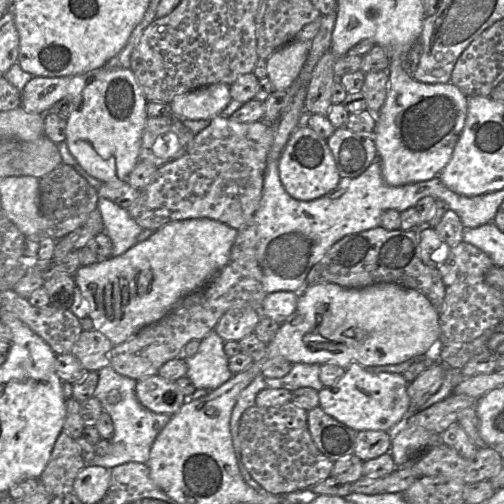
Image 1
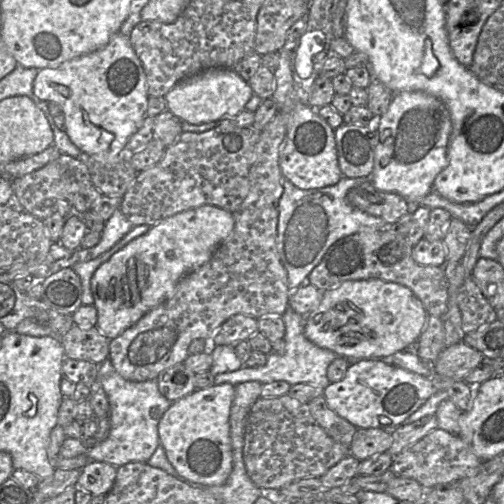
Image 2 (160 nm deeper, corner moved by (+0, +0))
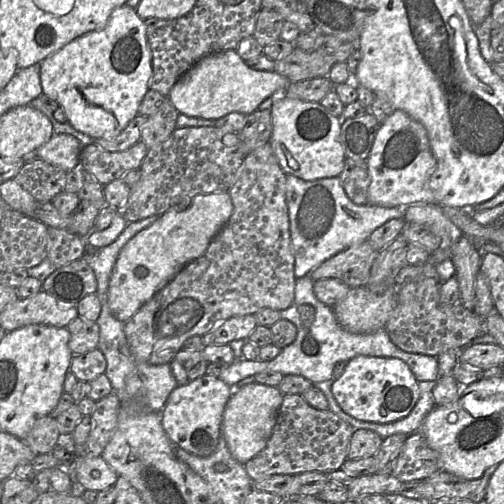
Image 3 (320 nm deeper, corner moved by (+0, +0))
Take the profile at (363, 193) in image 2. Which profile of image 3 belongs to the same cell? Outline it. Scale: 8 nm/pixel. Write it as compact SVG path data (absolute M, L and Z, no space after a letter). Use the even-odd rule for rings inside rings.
M345 158L344 169L339 175L348 198L357 205L369 204L368 187L370 175L367 161Z

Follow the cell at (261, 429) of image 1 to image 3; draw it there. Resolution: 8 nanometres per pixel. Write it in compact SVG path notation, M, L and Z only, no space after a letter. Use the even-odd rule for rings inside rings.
M300 394L284 395L271 437L265 448L244 464L253 482L272 475L298 475L307 472L329 473L339 470L347 460L355 429L332 411L310 406Z

